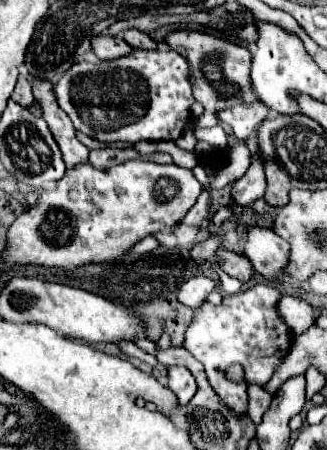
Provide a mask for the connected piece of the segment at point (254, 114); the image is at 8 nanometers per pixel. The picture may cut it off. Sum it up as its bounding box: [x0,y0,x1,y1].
[216,103,270,139]

